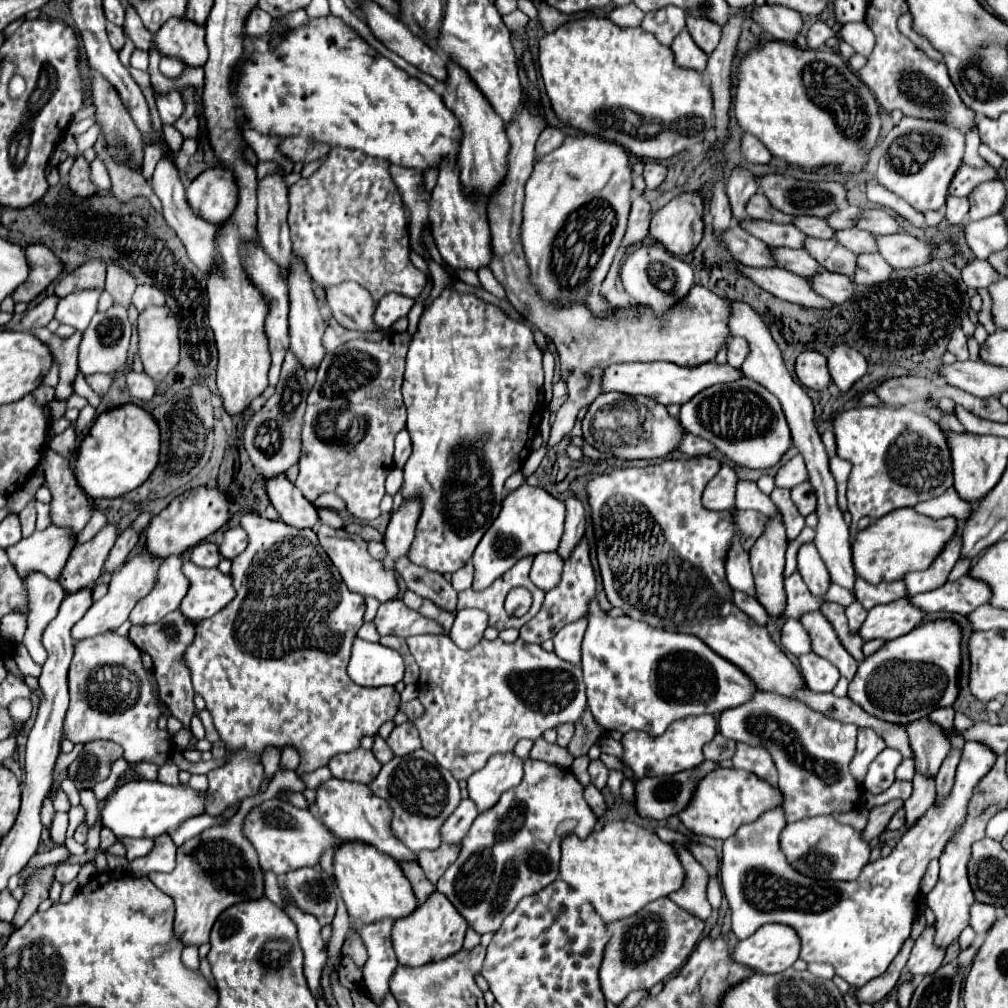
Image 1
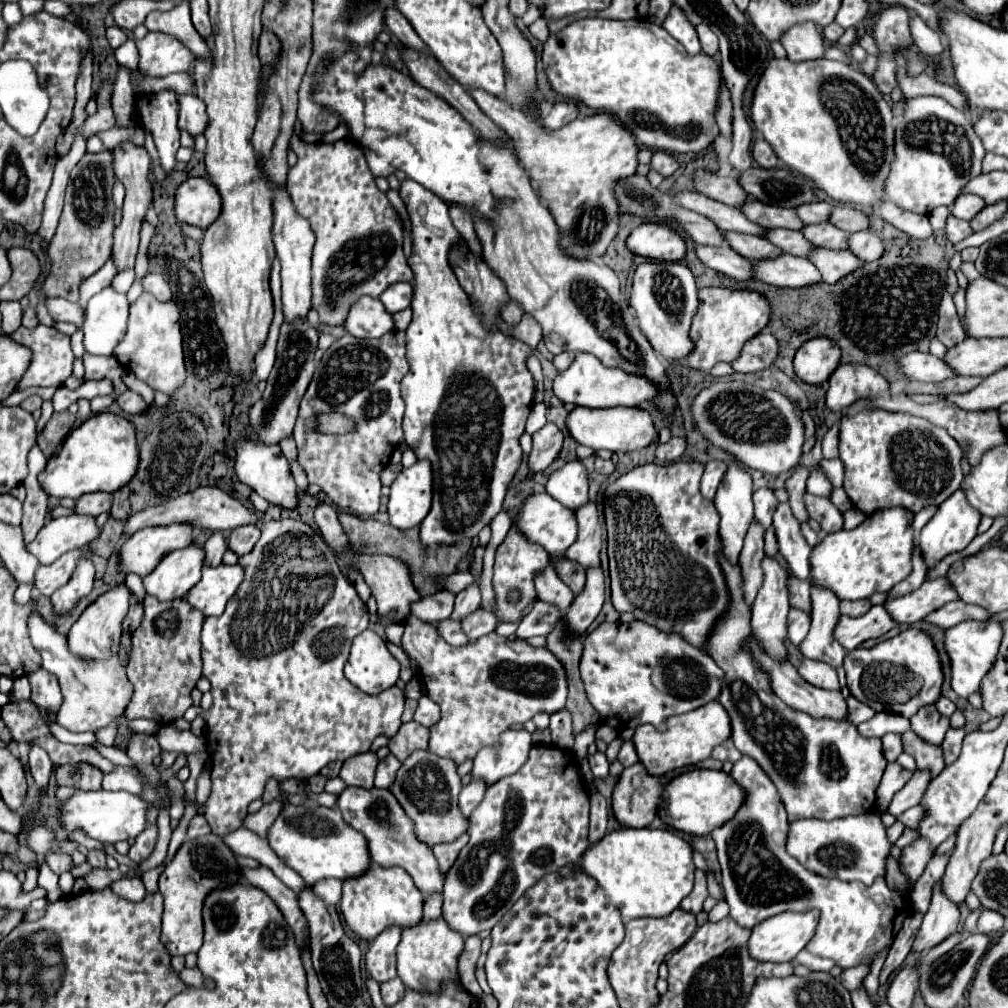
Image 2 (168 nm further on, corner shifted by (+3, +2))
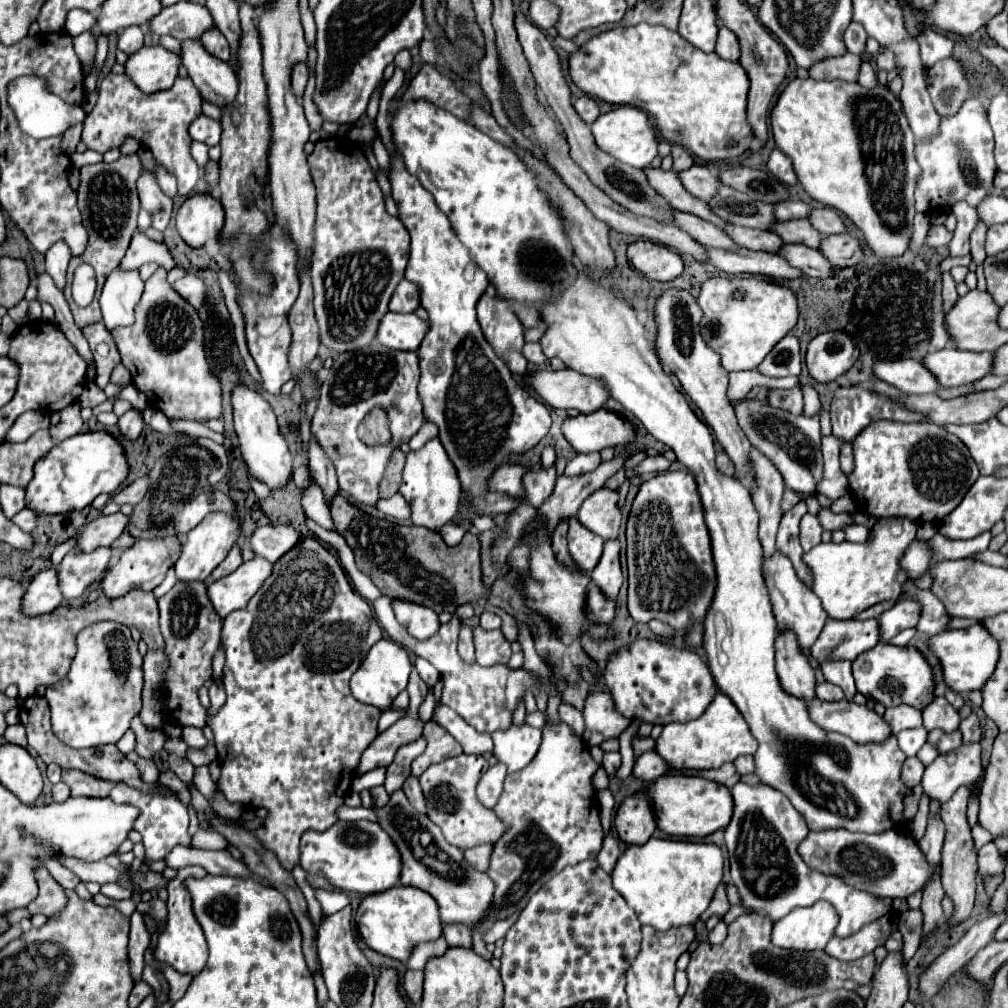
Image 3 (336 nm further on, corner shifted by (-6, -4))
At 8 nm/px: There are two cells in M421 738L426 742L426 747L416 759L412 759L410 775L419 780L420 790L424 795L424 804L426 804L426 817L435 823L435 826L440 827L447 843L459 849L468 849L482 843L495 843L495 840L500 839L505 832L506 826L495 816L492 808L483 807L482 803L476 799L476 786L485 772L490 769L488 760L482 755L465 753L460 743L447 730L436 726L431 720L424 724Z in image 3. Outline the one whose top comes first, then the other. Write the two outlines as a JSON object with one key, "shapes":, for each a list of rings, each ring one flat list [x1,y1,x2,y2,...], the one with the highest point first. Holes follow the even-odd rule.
{"shapes":[[[431,720,424,724,421,738,426,742,424,751,412,759,411,774,419,778,432,763,440,763,444,759,456,757,464,753,460,743,442,727,436,726]],[[464,752,440,763,432,763,418,778,426,804,426,817,440,827,447,843,459,849,468,849,482,843,495,843,506,830,493,809,483,807,476,799,476,786,490,769,489,765,482,755]]]}

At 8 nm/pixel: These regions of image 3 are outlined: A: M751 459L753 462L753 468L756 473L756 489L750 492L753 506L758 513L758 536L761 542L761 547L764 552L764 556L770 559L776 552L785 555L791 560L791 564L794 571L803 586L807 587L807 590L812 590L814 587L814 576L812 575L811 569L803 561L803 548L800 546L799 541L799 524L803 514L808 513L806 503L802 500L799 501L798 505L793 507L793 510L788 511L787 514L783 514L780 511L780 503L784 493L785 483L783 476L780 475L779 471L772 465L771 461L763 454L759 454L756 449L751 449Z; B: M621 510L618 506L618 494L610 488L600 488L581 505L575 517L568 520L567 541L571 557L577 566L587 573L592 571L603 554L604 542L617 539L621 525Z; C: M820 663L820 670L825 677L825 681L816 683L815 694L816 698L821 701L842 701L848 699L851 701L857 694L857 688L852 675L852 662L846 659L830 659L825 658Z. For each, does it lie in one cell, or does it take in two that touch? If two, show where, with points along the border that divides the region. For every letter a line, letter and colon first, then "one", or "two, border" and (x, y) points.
A: two, border (783, 514), (778, 522), (775, 533), (776, 551)
B: two, border (576, 515), (585, 526), (604, 541)
C: two, border (825, 680), (836, 684), (842, 690), (845, 697)

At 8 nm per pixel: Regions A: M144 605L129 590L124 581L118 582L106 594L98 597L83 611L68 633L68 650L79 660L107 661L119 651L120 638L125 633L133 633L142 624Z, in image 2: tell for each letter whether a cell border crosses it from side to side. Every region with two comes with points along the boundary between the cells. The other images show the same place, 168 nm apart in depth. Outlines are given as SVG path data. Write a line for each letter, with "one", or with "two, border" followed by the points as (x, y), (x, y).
A: two, border (130, 590), (127, 612), (121, 621), (121, 629), (123, 631)

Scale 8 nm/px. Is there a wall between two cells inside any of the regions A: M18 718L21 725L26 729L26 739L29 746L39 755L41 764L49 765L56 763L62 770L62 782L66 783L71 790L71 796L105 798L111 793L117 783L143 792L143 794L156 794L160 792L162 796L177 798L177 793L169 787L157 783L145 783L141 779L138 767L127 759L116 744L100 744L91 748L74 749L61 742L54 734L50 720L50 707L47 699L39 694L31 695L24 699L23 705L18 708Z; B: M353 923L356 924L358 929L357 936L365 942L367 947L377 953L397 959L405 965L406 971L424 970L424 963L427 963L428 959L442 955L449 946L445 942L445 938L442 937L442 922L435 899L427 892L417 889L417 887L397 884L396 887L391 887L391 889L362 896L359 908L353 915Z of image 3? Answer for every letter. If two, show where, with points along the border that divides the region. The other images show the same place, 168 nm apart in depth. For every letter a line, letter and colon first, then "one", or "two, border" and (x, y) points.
A: two, border (62, 770), (64, 768), (82, 770), (92, 776), (110, 780), (114, 784)
B: two, border (441, 937), (438, 936), (433, 940), (417, 942), (411, 948), (404, 964)

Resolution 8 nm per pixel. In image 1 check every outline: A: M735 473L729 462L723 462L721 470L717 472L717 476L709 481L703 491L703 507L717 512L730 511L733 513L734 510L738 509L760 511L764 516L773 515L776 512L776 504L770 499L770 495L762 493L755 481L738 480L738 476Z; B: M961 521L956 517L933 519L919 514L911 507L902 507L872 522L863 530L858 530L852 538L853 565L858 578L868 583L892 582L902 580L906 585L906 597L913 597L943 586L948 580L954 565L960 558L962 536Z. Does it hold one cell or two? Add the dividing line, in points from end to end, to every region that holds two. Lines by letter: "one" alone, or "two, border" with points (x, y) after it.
A: two, border (737, 479), (734, 496), (737, 508)
B: two, border (959, 534), (944, 547), (927, 568), (910, 570), (902, 579)

